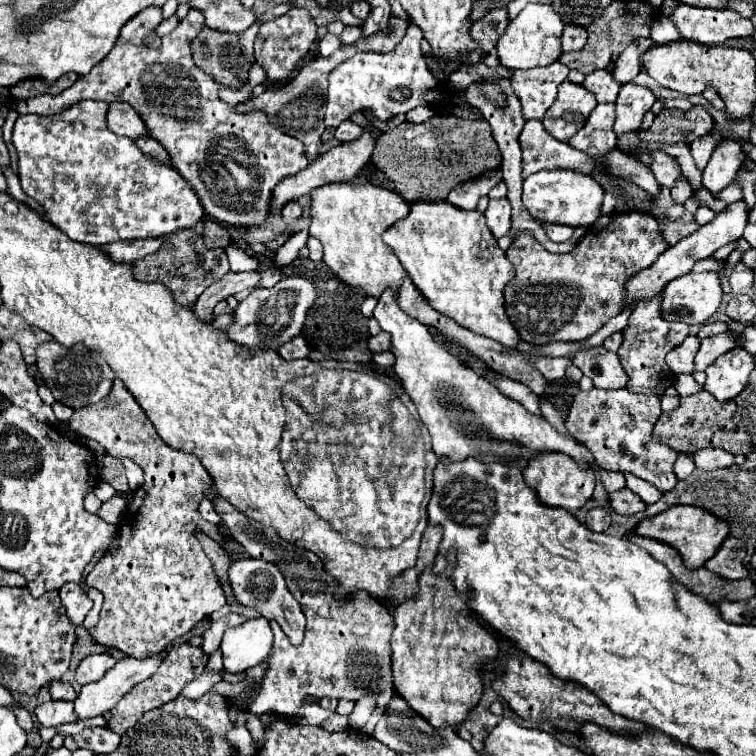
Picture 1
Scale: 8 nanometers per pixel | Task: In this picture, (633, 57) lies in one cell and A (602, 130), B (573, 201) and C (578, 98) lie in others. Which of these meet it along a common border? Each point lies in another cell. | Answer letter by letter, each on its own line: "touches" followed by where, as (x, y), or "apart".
A: apart
B: apart
C: apart

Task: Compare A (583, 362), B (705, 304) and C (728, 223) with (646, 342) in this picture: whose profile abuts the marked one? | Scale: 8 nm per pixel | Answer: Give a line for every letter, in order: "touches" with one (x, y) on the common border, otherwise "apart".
A: touches (624, 368)
B: touches (667, 318)
C: touches (646, 299)

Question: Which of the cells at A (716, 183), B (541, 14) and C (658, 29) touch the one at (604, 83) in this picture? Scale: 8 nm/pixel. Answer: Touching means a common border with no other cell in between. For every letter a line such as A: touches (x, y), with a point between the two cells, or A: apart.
A: apart
B: apart
C: apart

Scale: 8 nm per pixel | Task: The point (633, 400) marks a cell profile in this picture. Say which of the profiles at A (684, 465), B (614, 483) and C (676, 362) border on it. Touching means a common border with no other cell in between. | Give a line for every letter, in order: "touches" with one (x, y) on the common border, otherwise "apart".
A: touches (673, 467)
B: touches (611, 470)
C: apart

